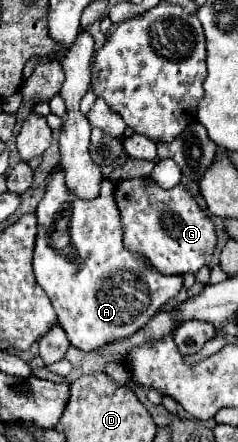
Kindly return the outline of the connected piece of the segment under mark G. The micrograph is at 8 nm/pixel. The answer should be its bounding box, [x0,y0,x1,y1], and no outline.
[115,177,217,273]

